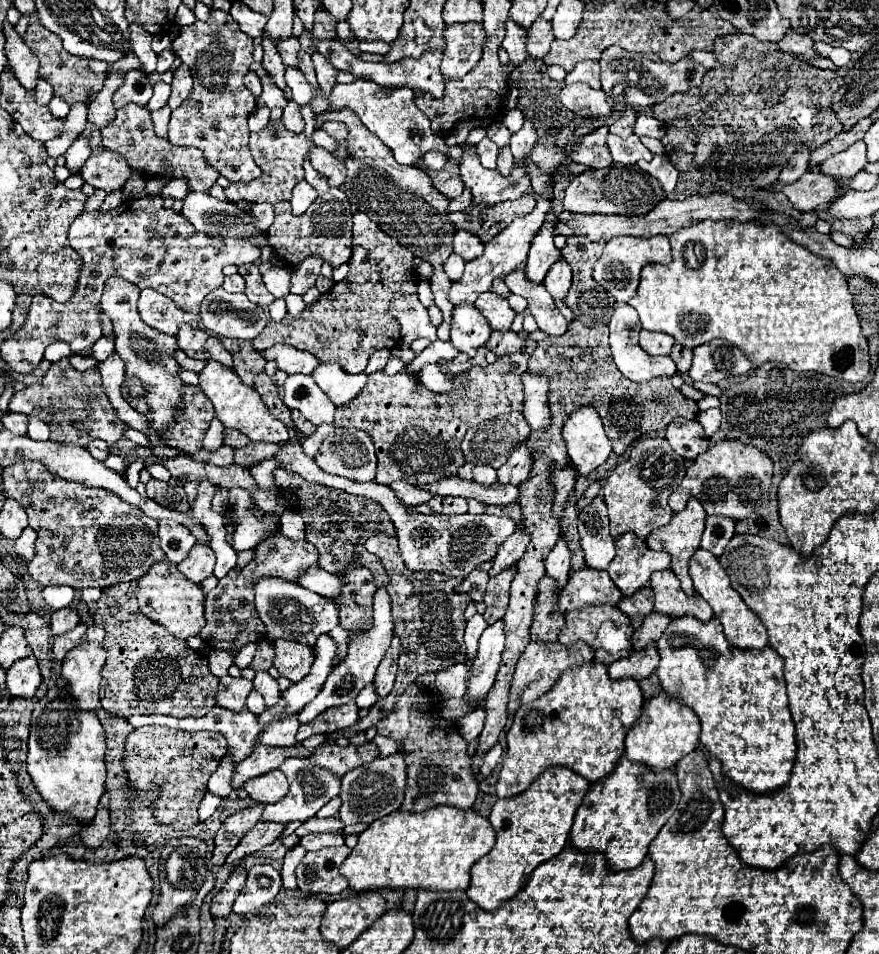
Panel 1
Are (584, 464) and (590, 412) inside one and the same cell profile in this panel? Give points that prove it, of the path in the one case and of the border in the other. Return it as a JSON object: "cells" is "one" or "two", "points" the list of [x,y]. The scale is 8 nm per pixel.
{"cells":"one","points":[[578,439]]}

